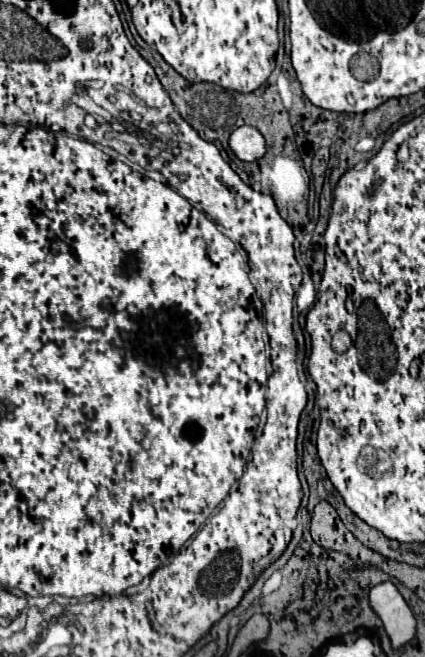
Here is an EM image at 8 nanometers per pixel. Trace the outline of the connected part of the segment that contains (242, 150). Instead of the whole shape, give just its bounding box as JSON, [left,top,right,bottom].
[230,126,266,162]

